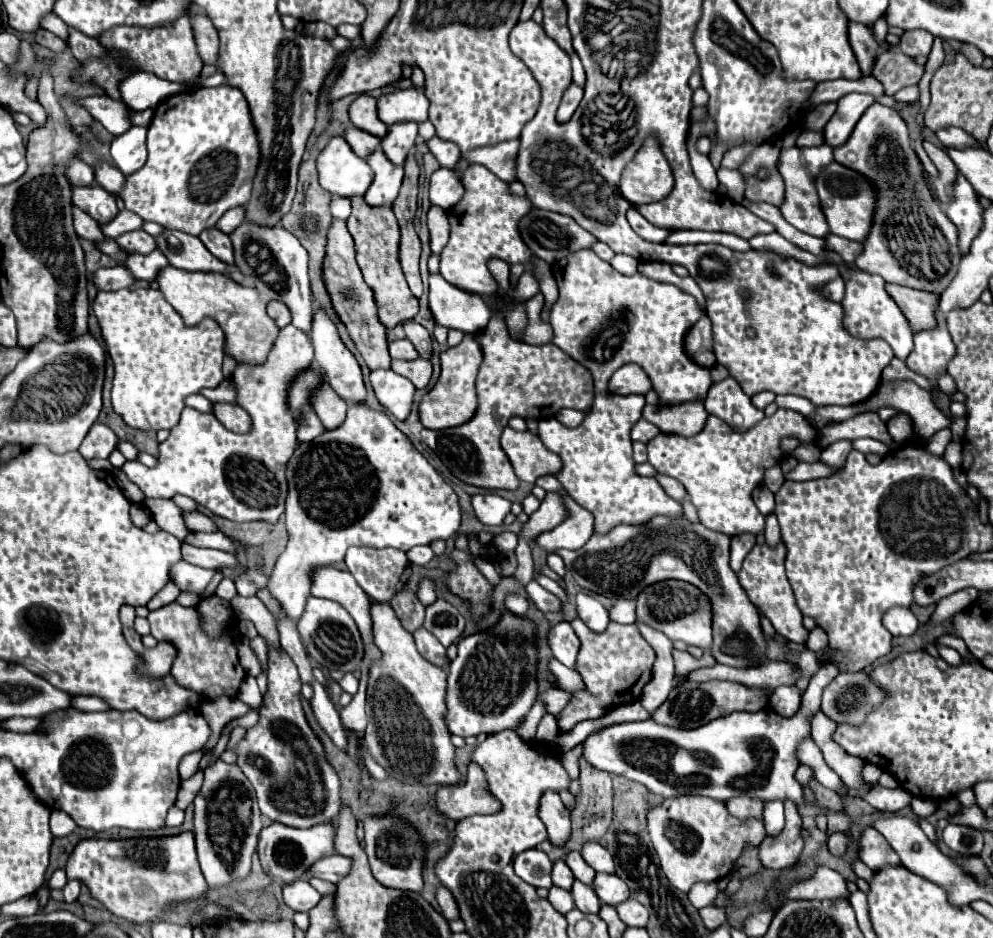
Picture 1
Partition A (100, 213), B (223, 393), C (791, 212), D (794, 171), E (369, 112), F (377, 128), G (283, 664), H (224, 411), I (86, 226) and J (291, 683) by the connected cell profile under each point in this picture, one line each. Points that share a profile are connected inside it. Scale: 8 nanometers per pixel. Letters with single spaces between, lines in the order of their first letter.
A
B
C D
E F
G J
H
I

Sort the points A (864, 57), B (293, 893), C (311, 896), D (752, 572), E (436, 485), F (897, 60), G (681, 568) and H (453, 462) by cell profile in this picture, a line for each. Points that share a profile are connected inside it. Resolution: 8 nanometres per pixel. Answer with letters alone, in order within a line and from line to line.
A
B C
D
E
F
G
H

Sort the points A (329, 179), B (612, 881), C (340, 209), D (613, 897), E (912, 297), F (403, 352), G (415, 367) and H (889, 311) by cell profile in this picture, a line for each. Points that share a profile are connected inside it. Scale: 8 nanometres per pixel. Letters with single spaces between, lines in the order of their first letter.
A
B D
C
E
F
G
H

